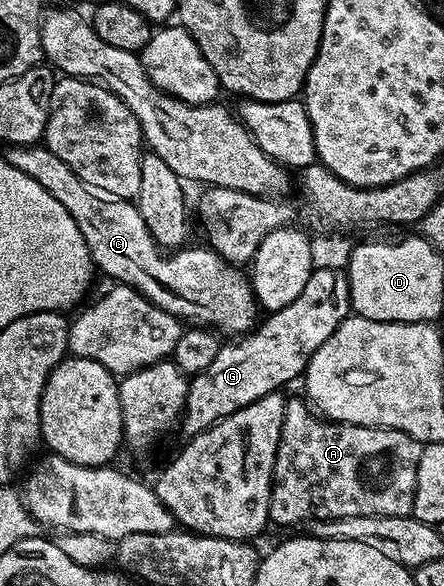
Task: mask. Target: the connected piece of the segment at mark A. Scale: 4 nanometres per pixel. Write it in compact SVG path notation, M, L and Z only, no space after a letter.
M289 397L284 403L282 436L272 469L269 519L275 525L277 522L280 526L296 526L299 522L308 524L321 518L346 516L409 517L414 504L418 456L422 456L422 443L401 430L327 421L317 416L303 397L300 398Z

